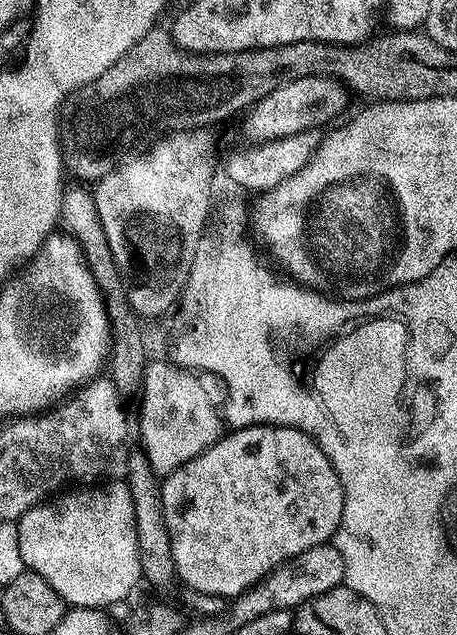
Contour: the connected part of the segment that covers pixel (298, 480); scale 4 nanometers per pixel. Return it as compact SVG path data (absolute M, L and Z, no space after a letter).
M253 424L250 428L226 431L206 452L160 481L178 581L195 592L236 598L289 560L315 546L330 543L343 518L345 491L341 482L336 464L298 428Z

